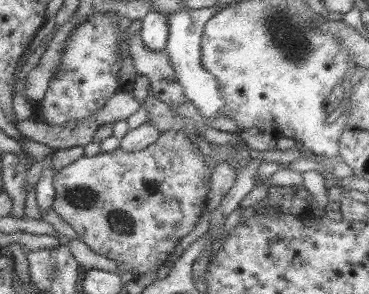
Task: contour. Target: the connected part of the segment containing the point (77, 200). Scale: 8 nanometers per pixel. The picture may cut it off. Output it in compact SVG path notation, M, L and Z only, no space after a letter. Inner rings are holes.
M175 129L163 131L160 133L159 138L155 139L155 142L146 146L143 150L125 152L117 148L110 152L100 152L92 157L83 155L55 173L53 180L55 195L51 208L61 220L75 231L79 239L82 240L89 250L94 254L103 256L105 259L113 260L118 274L131 272L137 276L139 274L153 273L164 264L168 255L173 252L174 247L180 242L180 239L193 229L193 225L197 223L199 216L202 214L203 206L205 205L205 195L210 187L209 178L212 173L212 169L203 163L203 158L205 158L205 155L199 151L196 144L193 144L182 130L177 131Z

